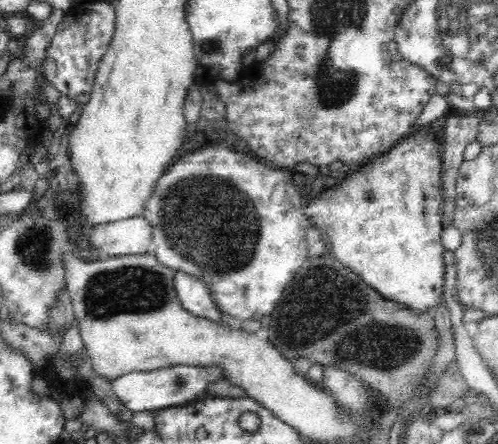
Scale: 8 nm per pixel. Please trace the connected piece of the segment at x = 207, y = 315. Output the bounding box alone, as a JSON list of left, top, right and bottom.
[174,271,226,323]

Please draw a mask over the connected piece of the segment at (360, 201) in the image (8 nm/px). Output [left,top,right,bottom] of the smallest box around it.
[304,129,445,314]

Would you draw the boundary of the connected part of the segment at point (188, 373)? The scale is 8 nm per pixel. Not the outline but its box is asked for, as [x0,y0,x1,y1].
[111,365,224,412]

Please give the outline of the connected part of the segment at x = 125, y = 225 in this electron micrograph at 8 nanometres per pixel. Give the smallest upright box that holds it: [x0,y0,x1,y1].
[88,215,153,256]

